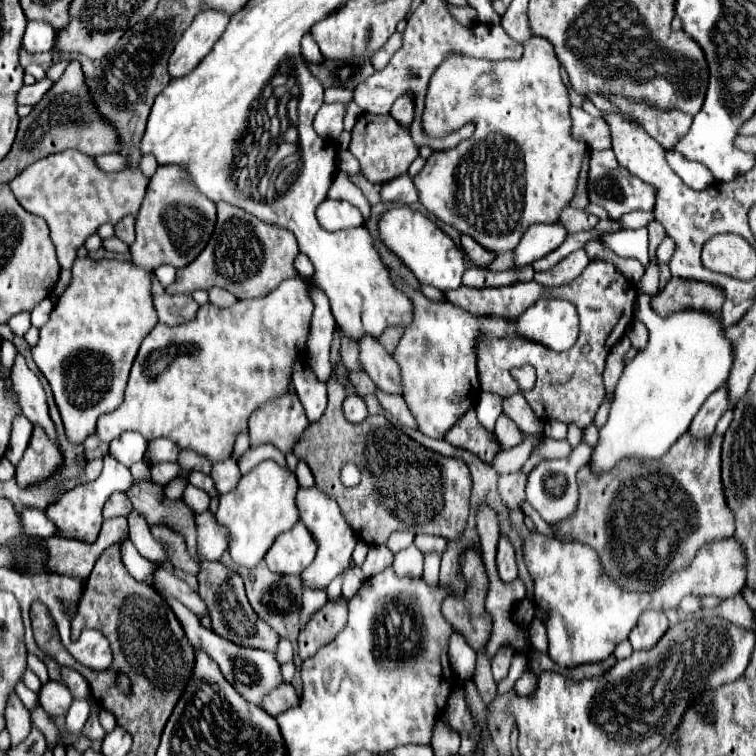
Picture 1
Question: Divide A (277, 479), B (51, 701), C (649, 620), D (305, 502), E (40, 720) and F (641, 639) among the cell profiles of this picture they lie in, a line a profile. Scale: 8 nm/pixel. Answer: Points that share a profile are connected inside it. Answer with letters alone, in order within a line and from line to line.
A
B
C F
D
E

